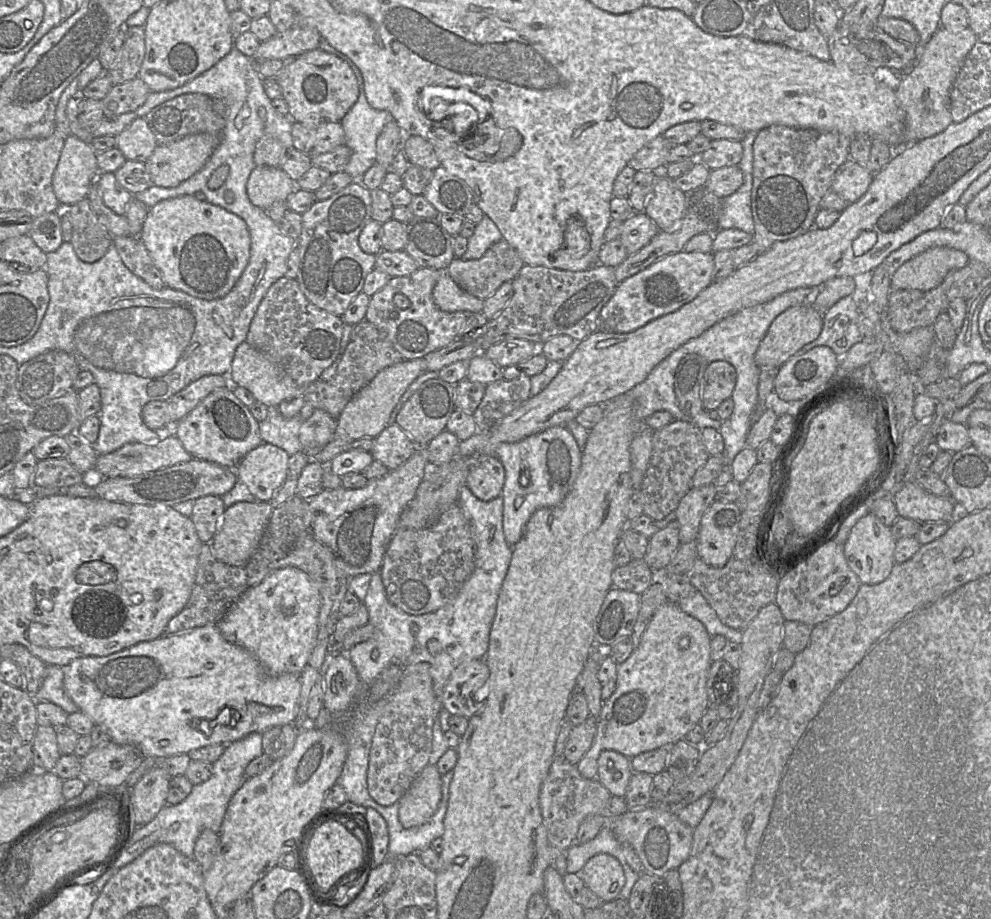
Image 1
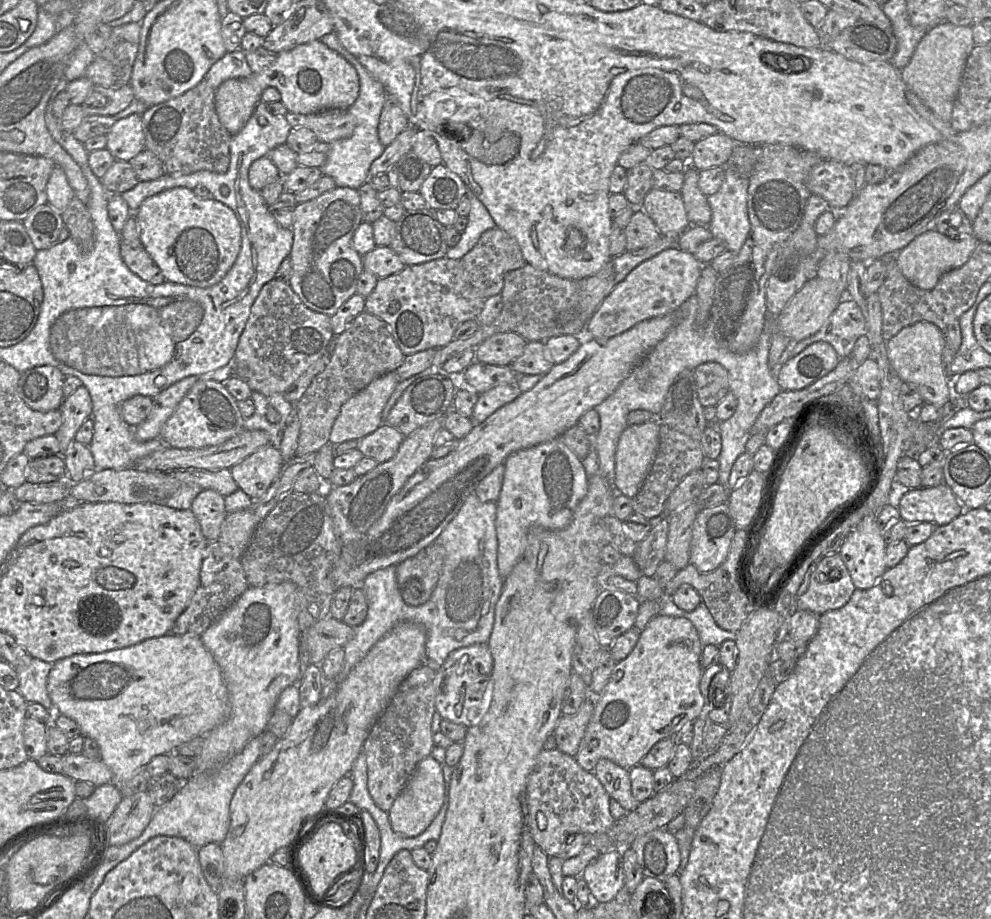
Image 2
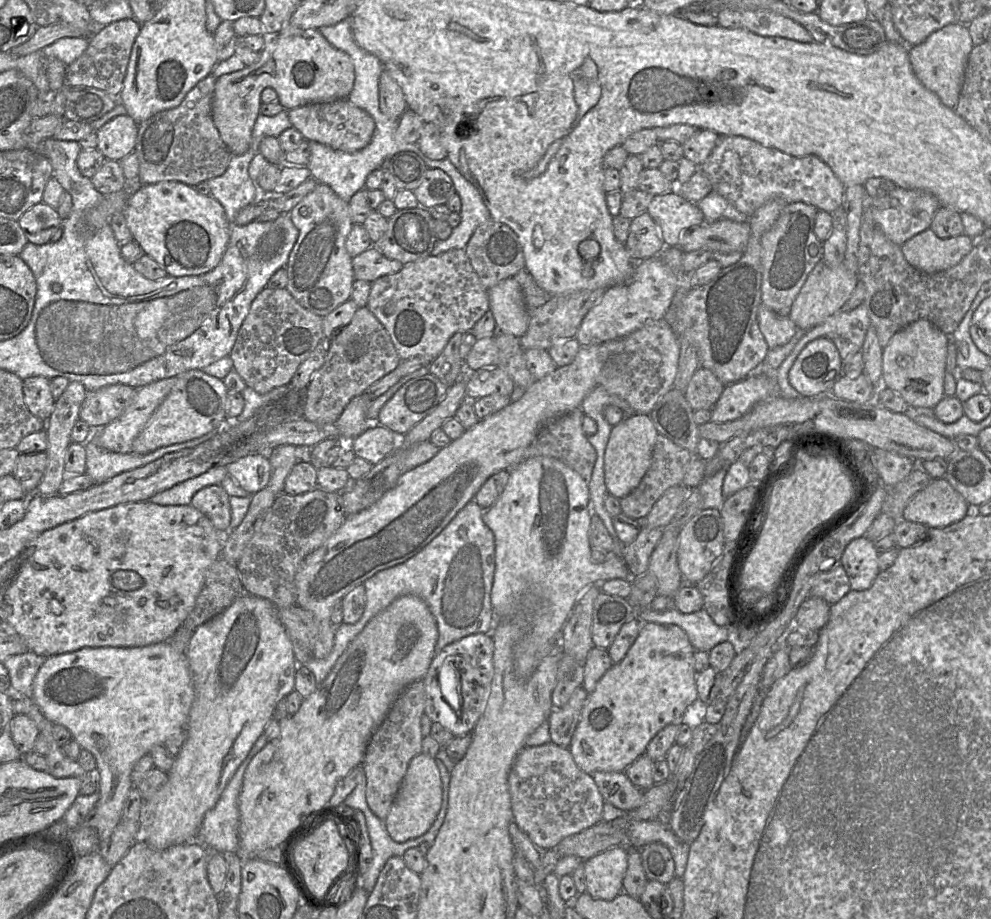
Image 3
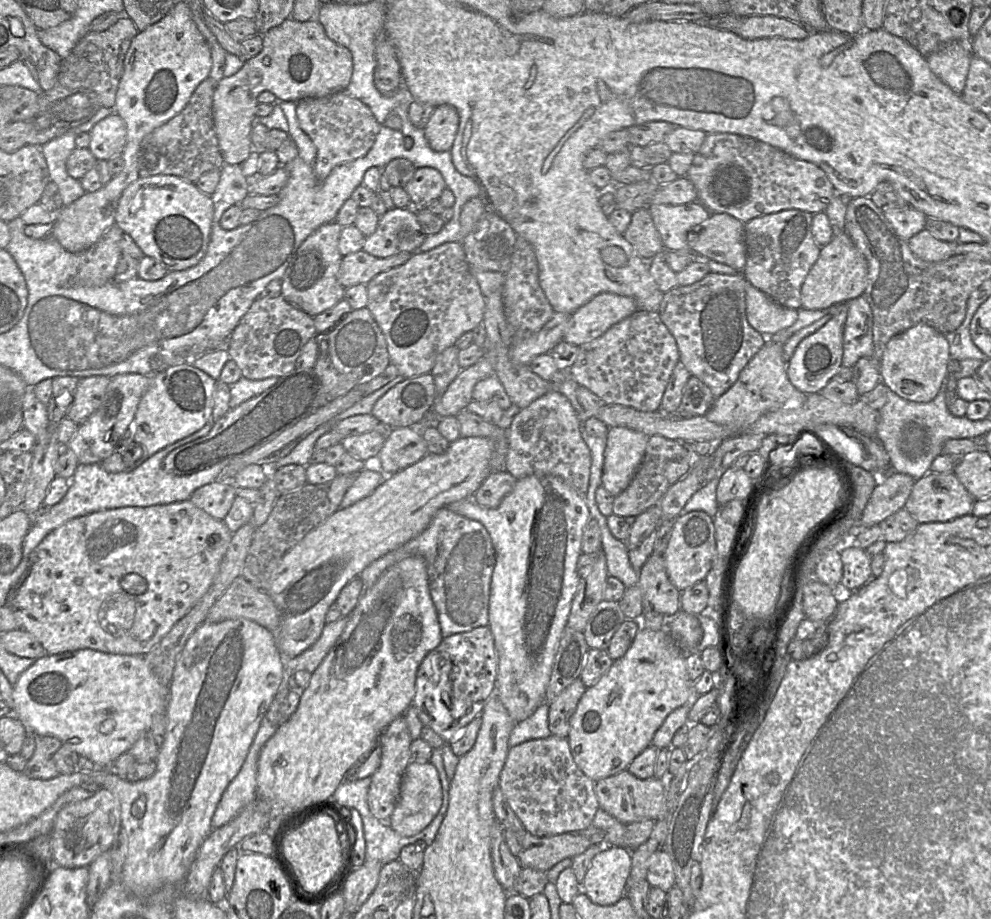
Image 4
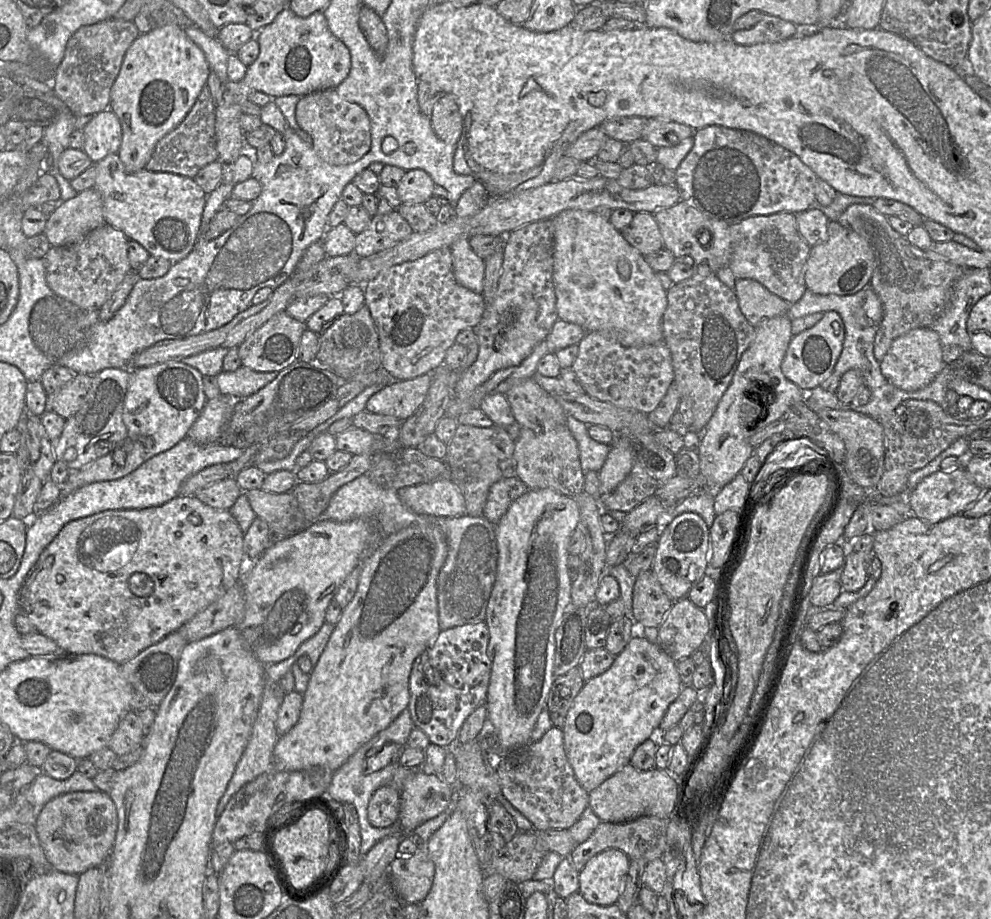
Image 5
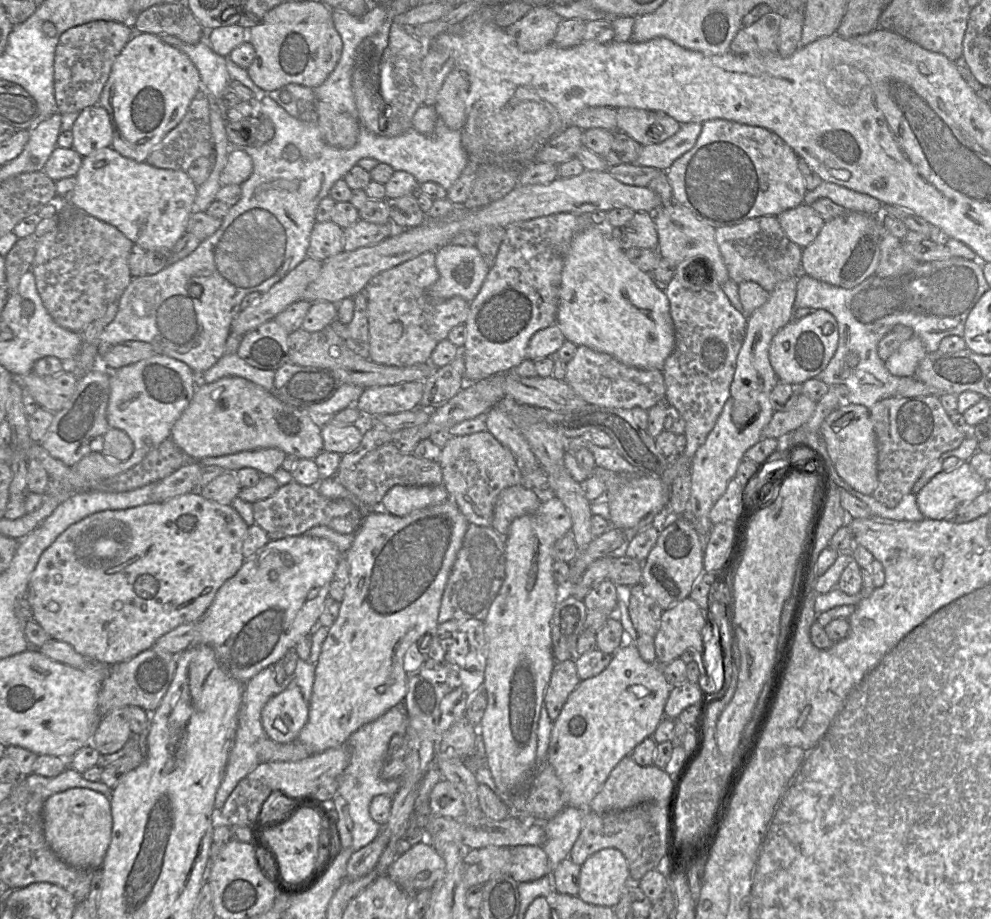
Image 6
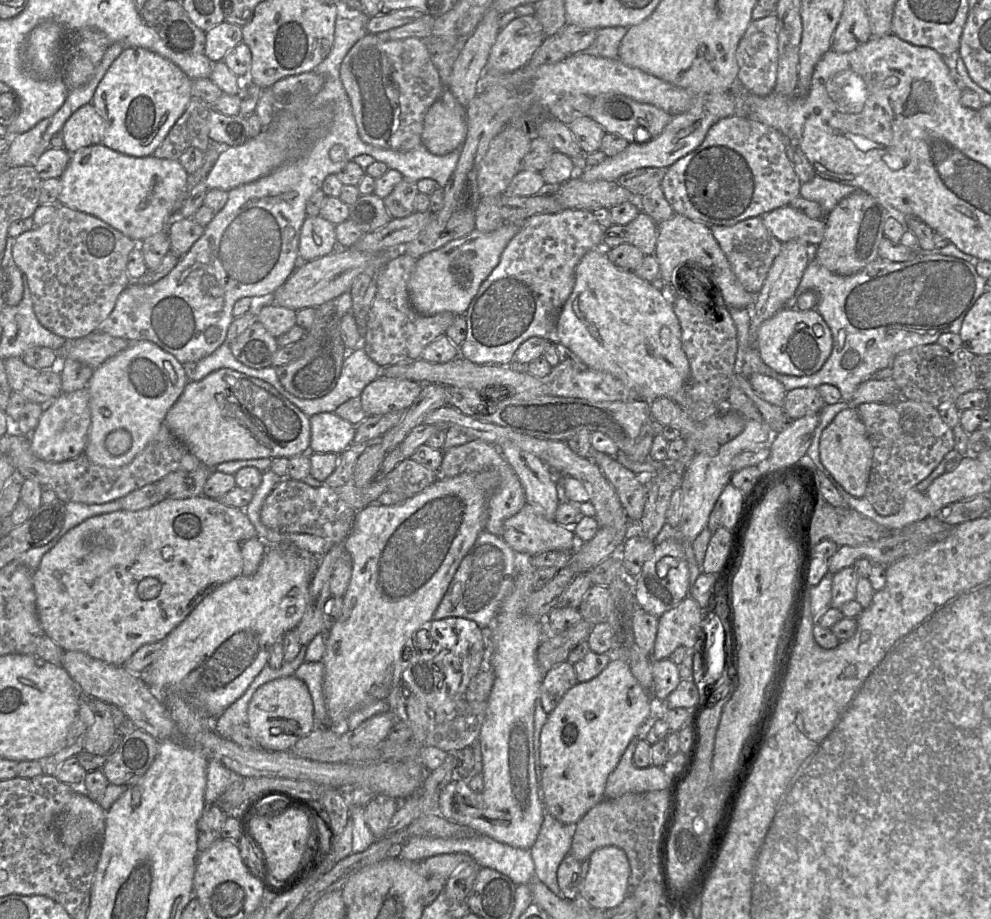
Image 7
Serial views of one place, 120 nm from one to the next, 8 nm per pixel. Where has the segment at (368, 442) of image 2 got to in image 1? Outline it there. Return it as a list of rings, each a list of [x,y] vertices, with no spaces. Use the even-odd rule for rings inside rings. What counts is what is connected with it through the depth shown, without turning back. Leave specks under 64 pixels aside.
[[[389,423],[374,438],[371,454],[374,460],[383,463],[389,470],[395,470],[405,463],[418,446],[396,423]]]

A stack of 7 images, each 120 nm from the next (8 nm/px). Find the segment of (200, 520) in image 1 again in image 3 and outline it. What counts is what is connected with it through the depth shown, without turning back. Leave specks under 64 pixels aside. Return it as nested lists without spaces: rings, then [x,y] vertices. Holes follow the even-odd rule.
[[[220,484],[197,491],[190,505],[208,517],[217,531],[229,532],[226,531],[231,521],[229,495]]]

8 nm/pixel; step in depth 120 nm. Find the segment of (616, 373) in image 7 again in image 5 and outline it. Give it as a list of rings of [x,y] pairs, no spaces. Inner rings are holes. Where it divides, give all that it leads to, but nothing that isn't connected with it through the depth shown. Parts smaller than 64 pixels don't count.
[[[564,210],[551,218],[553,226],[553,285],[559,320],[581,326],[587,333],[609,332],[624,347],[641,347],[663,341],[662,317],[667,306],[667,290],[647,264],[609,220],[594,211]]]

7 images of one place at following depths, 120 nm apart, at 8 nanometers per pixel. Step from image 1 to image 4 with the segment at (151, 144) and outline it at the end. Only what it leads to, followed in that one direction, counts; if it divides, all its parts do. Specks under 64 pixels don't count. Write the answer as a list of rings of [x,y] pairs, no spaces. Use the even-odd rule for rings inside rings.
[[[115,112],[97,122],[89,134],[88,149],[98,160],[121,155],[127,142],[125,122]]]

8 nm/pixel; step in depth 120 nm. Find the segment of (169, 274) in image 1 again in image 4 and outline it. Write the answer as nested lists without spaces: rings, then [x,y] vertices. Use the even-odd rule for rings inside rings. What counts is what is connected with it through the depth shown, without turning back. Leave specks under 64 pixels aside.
[[[175,175],[138,177],[122,193],[115,225],[132,237],[144,256],[154,258],[168,272],[195,266],[204,257],[211,235],[214,205],[210,195]]]

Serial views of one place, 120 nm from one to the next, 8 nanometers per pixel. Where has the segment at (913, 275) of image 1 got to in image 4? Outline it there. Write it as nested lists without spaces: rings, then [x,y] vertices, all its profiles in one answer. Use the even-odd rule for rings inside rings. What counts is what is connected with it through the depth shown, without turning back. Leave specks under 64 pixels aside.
[[[925,228],[908,241],[912,253],[927,262],[940,262],[955,254],[955,246],[958,243],[951,243],[936,239]]]

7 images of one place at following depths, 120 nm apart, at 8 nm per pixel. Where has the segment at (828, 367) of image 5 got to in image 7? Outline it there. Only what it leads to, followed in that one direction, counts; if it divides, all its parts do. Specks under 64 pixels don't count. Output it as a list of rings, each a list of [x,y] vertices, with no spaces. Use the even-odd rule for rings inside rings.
[[[786,306],[758,327],[754,334],[754,345],[761,360],[777,373],[791,376],[808,376],[819,371],[830,356],[833,337],[829,327],[816,309],[798,310]],[[815,324],[823,327],[824,333],[821,337],[816,336],[812,329]]]

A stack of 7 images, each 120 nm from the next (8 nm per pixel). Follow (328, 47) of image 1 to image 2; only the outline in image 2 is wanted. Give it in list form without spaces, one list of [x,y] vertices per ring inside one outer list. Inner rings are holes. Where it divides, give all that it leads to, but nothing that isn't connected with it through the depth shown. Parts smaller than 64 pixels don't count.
[[[335,31],[322,36],[320,40],[354,66],[359,75],[360,92],[355,103],[347,109],[356,120],[353,134],[348,138],[331,142],[326,153],[325,163],[318,168],[323,175],[330,176],[337,187],[358,189],[369,180],[369,169],[372,162],[380,157],[386,148],[379,139],[379,122],[387,99],[387,92],[383,84],[375,79],[359,60],[342,45]]]

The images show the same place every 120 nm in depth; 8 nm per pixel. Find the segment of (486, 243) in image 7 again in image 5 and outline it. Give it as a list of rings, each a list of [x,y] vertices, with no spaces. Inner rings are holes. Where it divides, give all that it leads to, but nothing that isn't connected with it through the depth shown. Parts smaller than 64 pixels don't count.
[[[461,238],[450,246],[456,281],[475,293],[482,293],[485,264],[470,247],[469,238]]]

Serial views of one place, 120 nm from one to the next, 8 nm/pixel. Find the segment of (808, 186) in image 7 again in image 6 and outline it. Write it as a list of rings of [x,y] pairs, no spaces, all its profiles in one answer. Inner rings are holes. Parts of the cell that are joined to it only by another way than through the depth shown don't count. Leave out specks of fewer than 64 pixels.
[[[825,181],[814,190],[807,190],[804,196],[804,203],[811,205],[822,198],[830,199],[848,211],[863,212],[871,215],[882,215],[884,213],[884,205],[878,199]]]

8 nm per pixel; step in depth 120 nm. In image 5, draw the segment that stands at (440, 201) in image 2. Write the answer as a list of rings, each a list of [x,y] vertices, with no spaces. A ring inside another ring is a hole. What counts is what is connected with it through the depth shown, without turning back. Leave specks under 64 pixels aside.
[[[413,169],[405,171],[396,189],[402,203],[424,203],[433,197],[434,186],[434,181],[426,171]]]

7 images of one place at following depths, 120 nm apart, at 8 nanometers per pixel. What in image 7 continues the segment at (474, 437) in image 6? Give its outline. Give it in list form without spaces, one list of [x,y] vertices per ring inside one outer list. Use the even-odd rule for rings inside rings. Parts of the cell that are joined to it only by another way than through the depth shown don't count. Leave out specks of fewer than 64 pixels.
[[[470,440],[443,452],[439,477],[450,478],[462,473],[476,473],[477,482],[488,496],[488,520],[485,530],[502,537],[504,522],[517,514],[526,504],[524,490],[518,476],[505,460],[500,449],[482,440]]]

